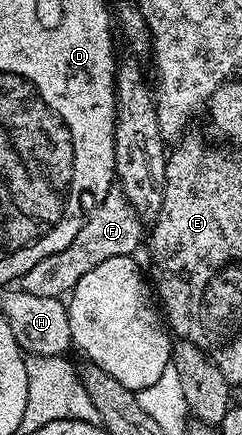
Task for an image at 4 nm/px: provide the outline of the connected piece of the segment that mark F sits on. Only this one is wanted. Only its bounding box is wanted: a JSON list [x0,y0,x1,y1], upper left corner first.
[18,189,143,298]

